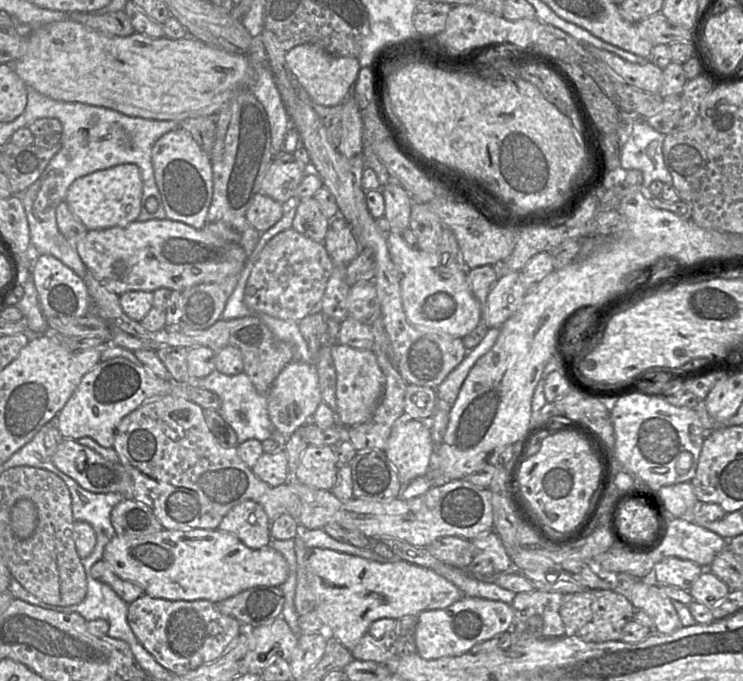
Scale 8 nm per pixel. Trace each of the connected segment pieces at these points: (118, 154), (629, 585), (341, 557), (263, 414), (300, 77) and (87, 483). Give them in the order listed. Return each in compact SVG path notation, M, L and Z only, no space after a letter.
M56 102L57 105L42 109L40 118L56 118L62 124L61 149L50 160L40 177L18 196L24 206L29 229L31 244L41 255L52 255L72 269L84 279L87 268L70 242L59 231L56 221L56 208L65 201L66 193L71 184L78 178L92 172L110 168L119 164L131 163L138 166L143 181L141 211L139 221L165 219L165 210L161 204L154 211L147 209L148 198L160 197L155 182L152 164L152 149L156 141L164 134L178 128L178 121L153 120L132 117L118 111L84 104L80 102Z
M619 573L617 576L619 582L618 586L614 589L614 591L624 595L631 602L631 604L636 610L643 610L652 619L653 632L659 634L668 634L682 627L679 615L674 607L673 600L668 598L659 588L659 585L664 584L658 584L654 580L652 580L651 573L650 578L637 578L628 573Z
M307 548L304 557L306 574L314 595L314 609L327 625L327 640L334 638L351 650L368 633L370 625L382 618L399 619L423 611L443 609L465 595L452 582L437 572L405 561L379 563L325 548Z
M214 371L208 376L198 380L196 386L215 393L220 399L219 413L237 434L237 445L249 439L260 442L272 438L279 443L288 439L281 435L273 426L267 411L267 396L256 391L250 378L245 374L229 376Z
M301 44L293 47L286 52L285 62L312 101L326 107L336 106L344 102L351 93L361 69L358 58L334 56L315 44Z
M64 439L58 444L53 456L53 465L64 475L75 480L83 489L92 493L121 493L124 498L132 494L132 478L120 462L113 462L76 440Z

